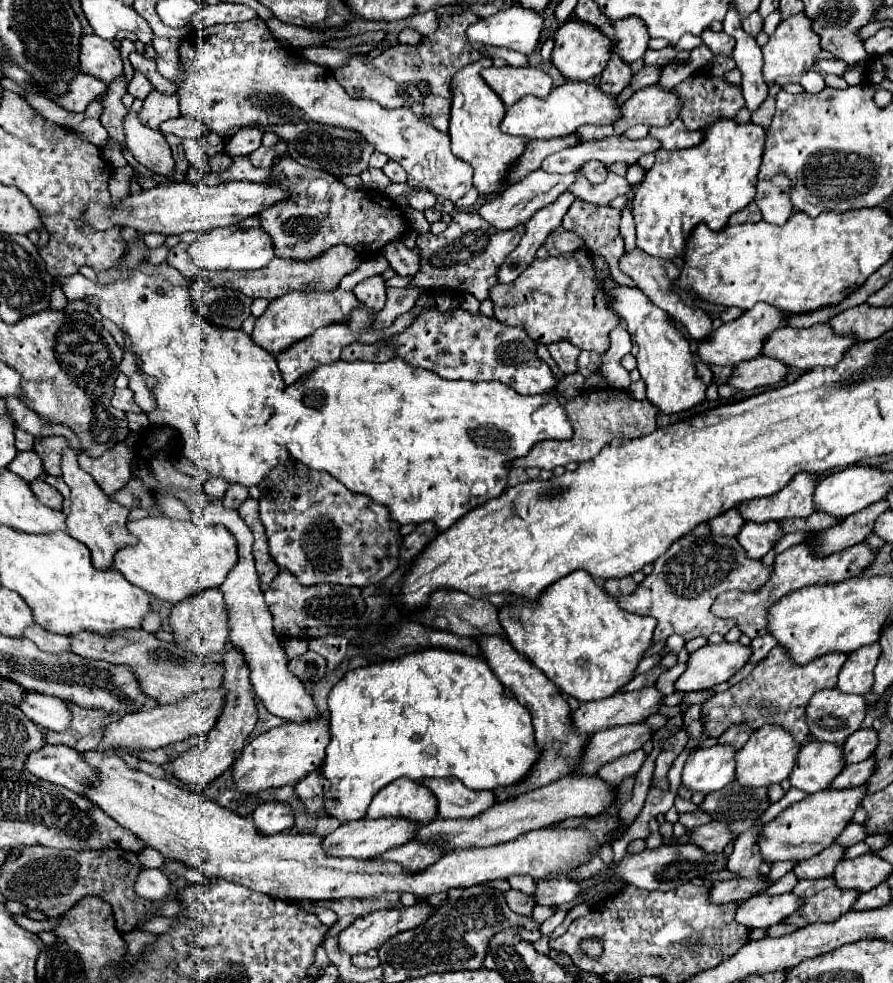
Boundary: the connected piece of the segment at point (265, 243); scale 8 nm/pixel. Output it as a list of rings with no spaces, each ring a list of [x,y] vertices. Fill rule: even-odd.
[[[237,226],[217,228],[205,234],[199,234],[199,240],[189,246],[189,252],[195,264],[205,270],[259,270],[259,268],[265,268],[275,256],[271,236],[265,230],[261,228],[241,230]]]

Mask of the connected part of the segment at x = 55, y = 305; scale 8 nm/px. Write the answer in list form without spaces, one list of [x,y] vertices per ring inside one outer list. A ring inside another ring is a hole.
[[[55,284],[53,294],[51,294],[51,308],[53,308],[53,310],[63,310],[65,306],[67,306],[67,298],[65,298],[65,294],[63,294],[61,286],[59,286],[59,284]]]

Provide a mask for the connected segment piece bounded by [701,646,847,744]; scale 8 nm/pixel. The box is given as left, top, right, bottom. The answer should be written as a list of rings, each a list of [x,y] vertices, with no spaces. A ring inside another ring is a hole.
[[[775,646],[745,680],[741,680],[725,692],[713,694],[709,700],[701,704],[707,736],[719,738],[729,726],[735,724],[745,724],[751,730],[759,730],[761,726],[771,724],[789,730],[793,740],[797,744],[803,744],[809,734],[805,722],[805,706],[815,692],[823,688],[835,688],[837,674],[845,660],[845,654],[825,654],[825,658],[809,662],[809,666],[789,666],[789,662],[785,662],[785,650],[781,650],[781,646]]]

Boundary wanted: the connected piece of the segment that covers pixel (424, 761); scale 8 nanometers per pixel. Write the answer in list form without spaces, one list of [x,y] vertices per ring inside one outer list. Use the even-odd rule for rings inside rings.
[[[425,648],[411,654],[405,654],[395,660],[383,660],[379,664],[367,664],[363,668],[347,670],[345,676],[333,686],[329,694],[329,724],[331,724],[331,742],[327,746],[327,758],[323,764],[323,774],[329,780],[329,794],[327,794],[327,812],[341,822],[357,820],[365,814],[367,806],[371,804],[371,798],[389,782],[397,778],[443,778],[443,776],[455,776],[459,778],[467,788],[473,790],[493,790],[497,786],[509,786],[529,772],[529,766],[533,766],[533,758],[537,758],[537,746],[535,746],[535,730],[531,724],[531,714],[525,706],[521,706],[515,698],[505,696],[503,684],[493,676],[489,664],[483,658],[465,654],[465,652],[453,652],[445,648]]]

